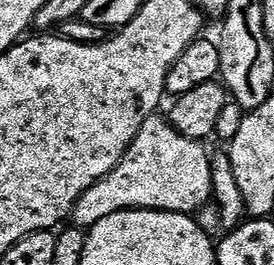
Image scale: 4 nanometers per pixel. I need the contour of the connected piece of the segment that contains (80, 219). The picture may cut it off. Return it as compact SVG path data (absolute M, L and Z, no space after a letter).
M160 116L148 117L118 167L79 197L71 216L77 226L97 225L106 215L123 209L161 209L192 215L212 201L210 153L201 142L179 133L167 116Z

